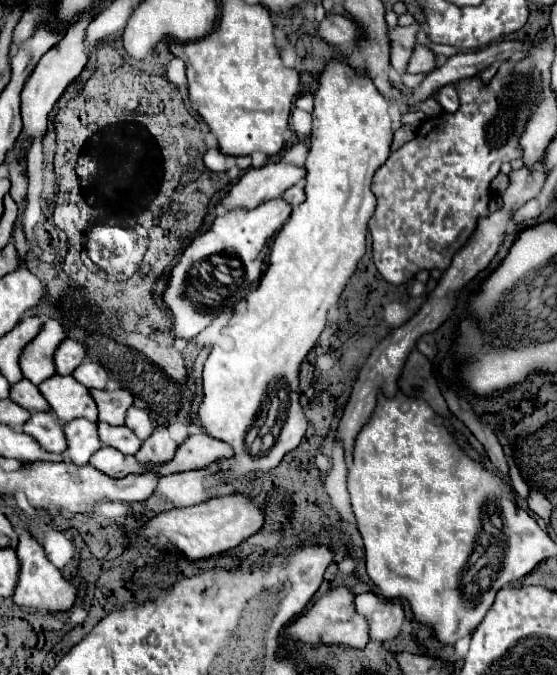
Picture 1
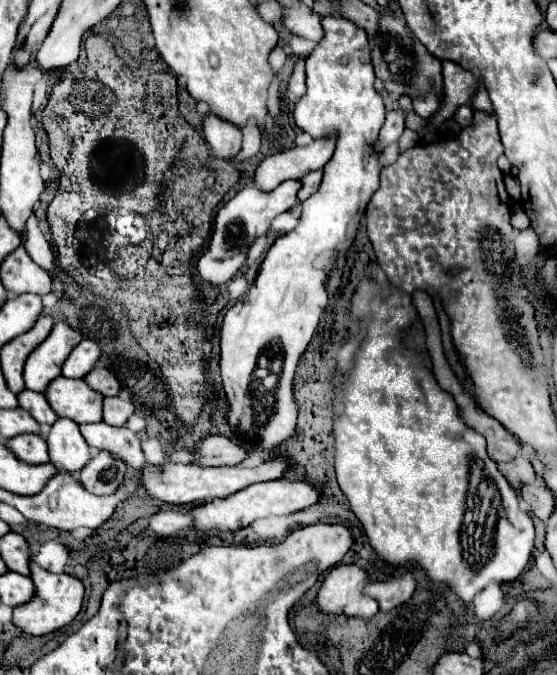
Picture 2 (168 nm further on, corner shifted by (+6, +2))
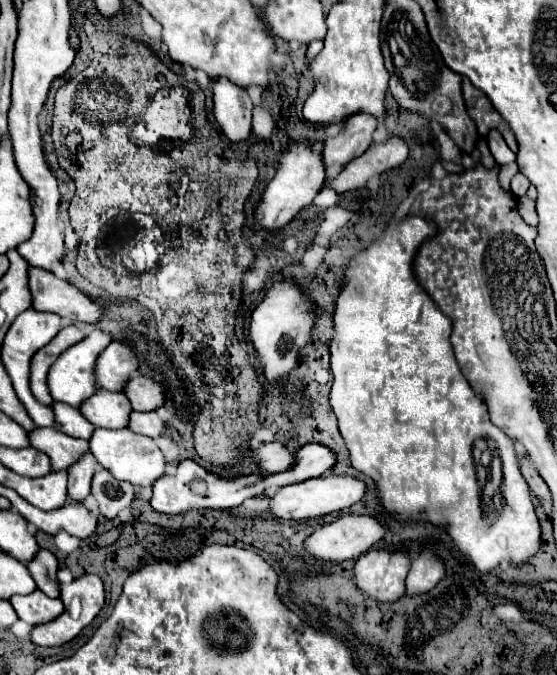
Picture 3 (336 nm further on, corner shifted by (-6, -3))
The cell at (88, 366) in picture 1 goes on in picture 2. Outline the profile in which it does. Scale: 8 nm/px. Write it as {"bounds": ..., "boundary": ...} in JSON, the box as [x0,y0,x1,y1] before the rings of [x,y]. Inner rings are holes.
{"bounds":[84,365,120,396],"boundary":[[[95,365],[90,374],[84,378],[84,382],[92,388],[92,390],[100,390],[100,394],[104,396],[116,396],[120,390],[120,382],[116,380],[116,376],[106,370],[105,366]]]}

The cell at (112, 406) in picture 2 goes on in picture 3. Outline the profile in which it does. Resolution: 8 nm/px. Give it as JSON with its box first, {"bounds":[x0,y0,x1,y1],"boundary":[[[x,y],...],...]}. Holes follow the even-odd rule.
{"bounds":[128,411,166,437],"boundary":[[[134,411],[130,415],[130,425],[128,425],[134,433],[140,433],[140,435],[146,435],[146,437],[160,437],[162,435],[162,429],[166,427],[166,421],[158,415],[158,413],[138,413]]]}

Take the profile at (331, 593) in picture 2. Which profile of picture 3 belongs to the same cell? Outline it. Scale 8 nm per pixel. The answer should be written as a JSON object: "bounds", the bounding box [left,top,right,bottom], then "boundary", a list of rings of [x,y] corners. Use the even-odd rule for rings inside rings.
{"bounds":[356,549,410,601],"boundary":[[[372,549],[356,561],[358,587],[378,601],[396,601],[406,593],[404,579],[410,571],[408,551]]]}

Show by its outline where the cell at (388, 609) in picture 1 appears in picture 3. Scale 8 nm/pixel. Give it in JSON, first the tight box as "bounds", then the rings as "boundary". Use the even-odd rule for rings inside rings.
{"bounds":[406,547,444,595],"boundary":[[[424,547],[420,555],[414,557],[408,579],[406,593],[418,595],[430,591],[444,577],[444,561],[434,553],[432,547]]]}

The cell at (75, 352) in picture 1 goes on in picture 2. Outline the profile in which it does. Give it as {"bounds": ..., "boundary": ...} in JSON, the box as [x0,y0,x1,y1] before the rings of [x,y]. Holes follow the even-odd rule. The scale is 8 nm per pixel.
{"bounds":[62,340,100,378],"boundary":[[[82,340],[66,358],[62,366],[62,376],[84,378],[92,370],[98,358],[100,358],[100,346],[92,340]]]}

